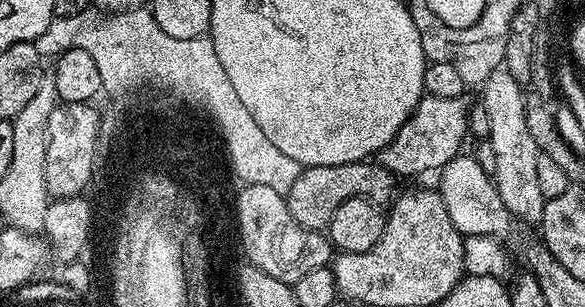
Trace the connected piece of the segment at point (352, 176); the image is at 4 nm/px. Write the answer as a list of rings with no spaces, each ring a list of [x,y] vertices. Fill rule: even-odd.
[[[357,160],[351,164],[332,166],[303,167],[302,173],[292,182],[289,192],[285,193],[290,213],[302,226],[315,230],[329,229],[336,206],[348,202],[348,198],[364,198],[372,204],[386,206],[395,199],[395,177],[378,162]]]

